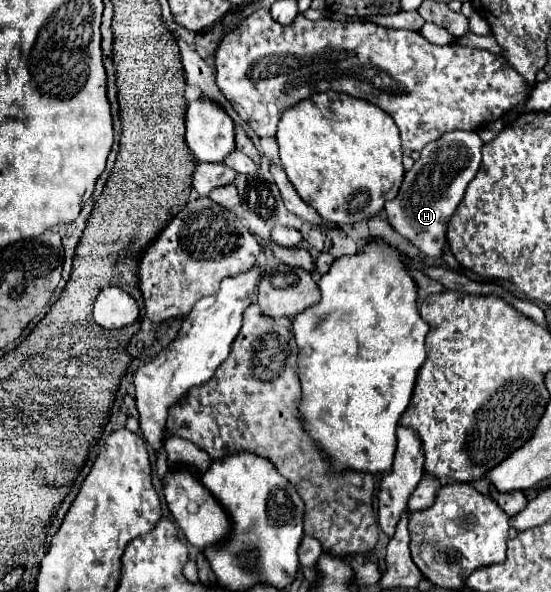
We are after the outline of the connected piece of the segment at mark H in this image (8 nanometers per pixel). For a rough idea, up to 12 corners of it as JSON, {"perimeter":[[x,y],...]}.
{"perimeter":[[451,131],[423,147],[389,225],[441,257],[447,221],[479,171],[483,141]]}

